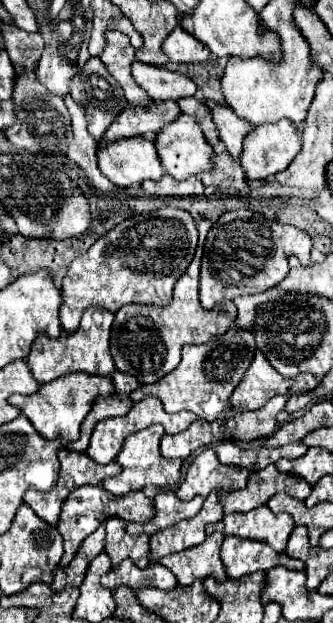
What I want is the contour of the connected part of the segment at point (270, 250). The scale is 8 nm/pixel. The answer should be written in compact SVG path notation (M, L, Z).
M248 209L224 213L212 223L204 243L200 267L200 305L204 309L212 309L224 299L256 295L260 291L272 289L288 275L288 257L296 255L302 265L308 265L310 249L310 237L298 227L268 221Z

